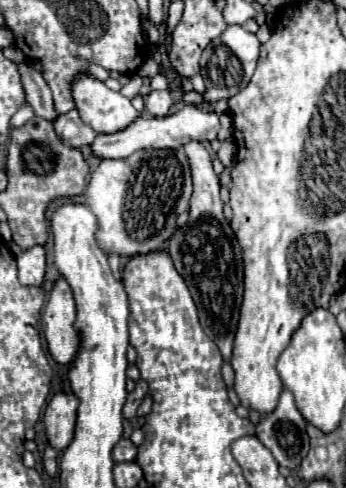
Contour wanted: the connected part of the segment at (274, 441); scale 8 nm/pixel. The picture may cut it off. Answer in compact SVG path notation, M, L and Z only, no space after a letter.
M284 389L276 409L264 415L256 425L256 437L272 451L278 465L294 471L308 453L308 435L304 423L306 421L296 409L292 393Z

